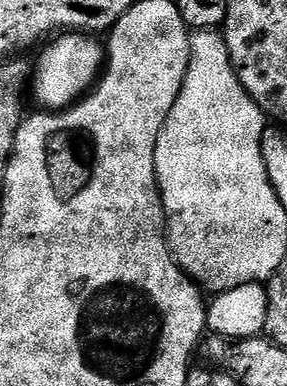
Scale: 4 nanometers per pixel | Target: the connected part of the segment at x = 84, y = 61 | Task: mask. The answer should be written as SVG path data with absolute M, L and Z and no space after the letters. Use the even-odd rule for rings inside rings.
M65 33L43 46L44 54L34 65L34 76L30 81L30 93L36 96L41 110L63 111L75 105L95 86L106 64L106 49L95 36L82 33ZM48 45L48 46L47 46Z

